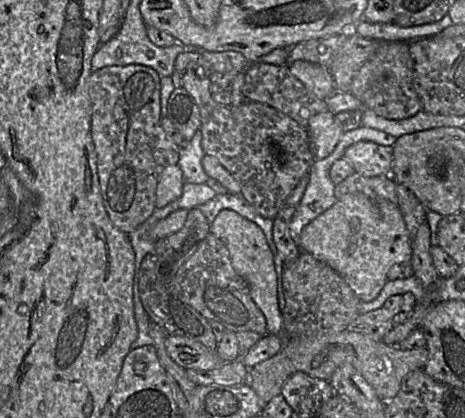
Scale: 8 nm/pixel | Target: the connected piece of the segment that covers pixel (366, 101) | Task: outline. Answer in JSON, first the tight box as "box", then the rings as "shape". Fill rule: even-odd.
{"box":[350,41,422,120],"shape":[[[380,41],[376,52],[364,63],[355,76],[350,93],[378,116],[388,120],[402,120],[417,115],[422,110],[421,100],[413,85],[414,61],[409,53],[409,43]]]}

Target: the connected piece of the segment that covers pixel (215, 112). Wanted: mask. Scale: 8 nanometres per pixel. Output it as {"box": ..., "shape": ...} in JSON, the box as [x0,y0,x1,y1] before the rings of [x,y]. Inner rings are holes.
{"box":[172,69,315,220],"shape":[[[190,69],[180,75],[174,71],[172,82],[175,88],[185,89],[196,101],[201,112],[202,148],[205,155],[219,160],[241,186],[240,196],[261,216],[274,220],[284,207],[287,198],[308,174],[315,162],[309,137],[305,128],[282,112],[262,103],[245,102],[238,106],[222,105],[213,100],[210,80],[204,75],[204,69]]]}

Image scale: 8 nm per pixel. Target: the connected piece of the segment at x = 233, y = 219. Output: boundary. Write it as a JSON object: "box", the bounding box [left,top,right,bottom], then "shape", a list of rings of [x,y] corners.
{"box":[209,210,284,335],"shape":[[[221,210],[209,225],[210,234],[227,247],[236,273],[249,285],[251,297],[266,319],[267,334],[281,335],[284,323],[278,300],[279,280],[275,266],[275,254],[262,229],[254,222],[232,210]]]}

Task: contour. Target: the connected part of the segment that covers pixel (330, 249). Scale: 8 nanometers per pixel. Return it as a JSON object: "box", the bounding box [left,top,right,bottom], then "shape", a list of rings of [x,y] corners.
{"box":[298,193,412,302],"shape":[[[363,193],[342,197],[307,224],[299,235],[298,246],[335,270],[362,302],[374,300],[388,281],[389,270],[410,263],[412,256],[409,233],[398,204]]]}

